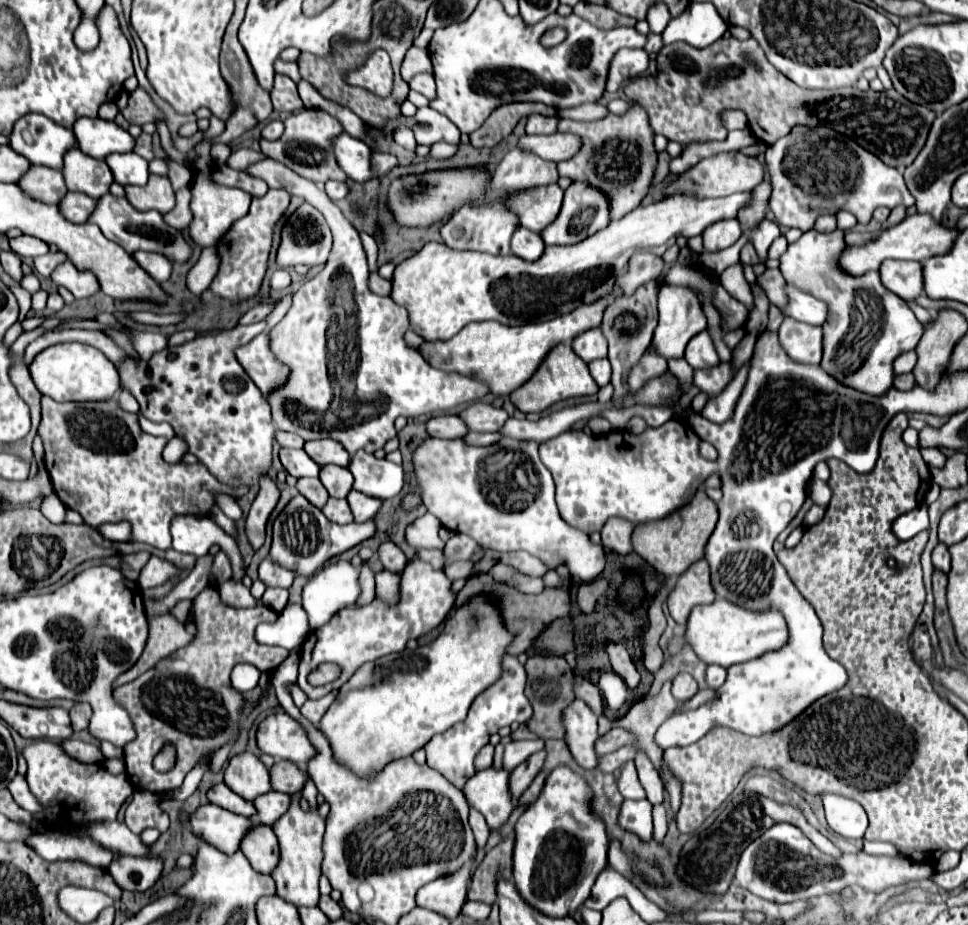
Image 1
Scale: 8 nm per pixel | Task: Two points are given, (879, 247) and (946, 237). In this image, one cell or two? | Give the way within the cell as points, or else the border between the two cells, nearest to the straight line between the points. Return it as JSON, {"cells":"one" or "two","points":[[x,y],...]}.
{"cells":"one","points":[[912,239]]}

